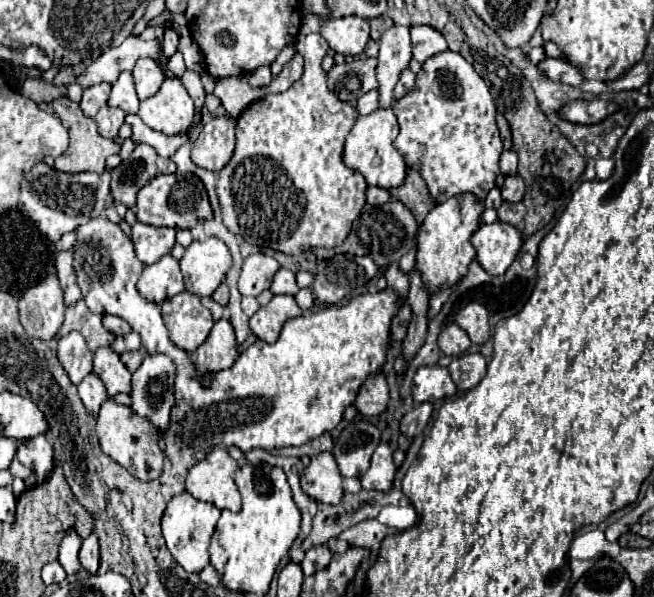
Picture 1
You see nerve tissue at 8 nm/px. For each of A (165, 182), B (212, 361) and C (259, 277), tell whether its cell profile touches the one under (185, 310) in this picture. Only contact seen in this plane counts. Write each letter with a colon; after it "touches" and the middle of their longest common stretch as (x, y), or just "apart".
A: apart
B: touches (205, 339)
C: apart

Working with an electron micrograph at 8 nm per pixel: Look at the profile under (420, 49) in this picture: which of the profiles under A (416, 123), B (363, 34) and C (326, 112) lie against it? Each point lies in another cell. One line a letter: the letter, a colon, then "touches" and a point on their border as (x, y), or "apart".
A: touches (435, 55)
B: apart
C: apart

